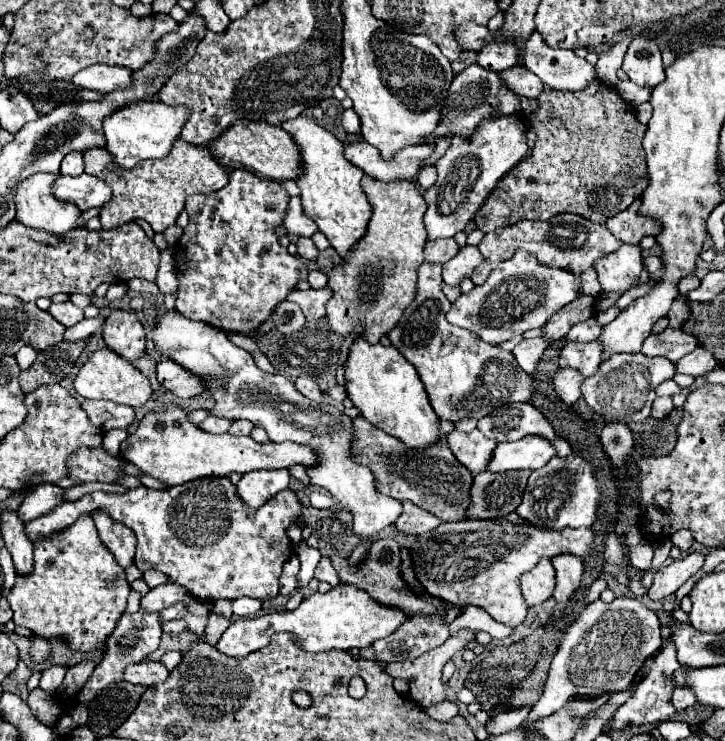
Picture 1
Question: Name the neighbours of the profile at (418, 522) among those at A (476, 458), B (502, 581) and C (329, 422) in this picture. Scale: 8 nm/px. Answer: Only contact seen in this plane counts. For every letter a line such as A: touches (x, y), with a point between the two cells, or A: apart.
A: apart
B: touches (429, 531)
C: touches (401, 512)

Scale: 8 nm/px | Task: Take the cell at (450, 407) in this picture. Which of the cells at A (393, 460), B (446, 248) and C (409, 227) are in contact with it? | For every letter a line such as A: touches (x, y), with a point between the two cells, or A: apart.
A: apart
B: touches (433, 262)
C: touches (411, 300)

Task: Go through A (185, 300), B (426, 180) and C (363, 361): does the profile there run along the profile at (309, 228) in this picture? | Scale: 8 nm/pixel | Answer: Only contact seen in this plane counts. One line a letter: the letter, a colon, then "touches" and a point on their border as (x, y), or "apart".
A: touches (285, 210)
B: apart
C: apart

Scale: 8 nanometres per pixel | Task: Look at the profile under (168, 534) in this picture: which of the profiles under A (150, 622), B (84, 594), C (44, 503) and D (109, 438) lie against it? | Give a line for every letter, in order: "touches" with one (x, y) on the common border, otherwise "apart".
A: apart
B: touches (64, 529)
C: touches (45, 512)
D: apart

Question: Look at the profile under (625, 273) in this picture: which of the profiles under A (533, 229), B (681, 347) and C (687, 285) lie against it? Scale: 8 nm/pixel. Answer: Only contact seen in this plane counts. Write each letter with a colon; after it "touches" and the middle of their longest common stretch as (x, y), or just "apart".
A: touches (599, 259)
B: apart
C: apart

